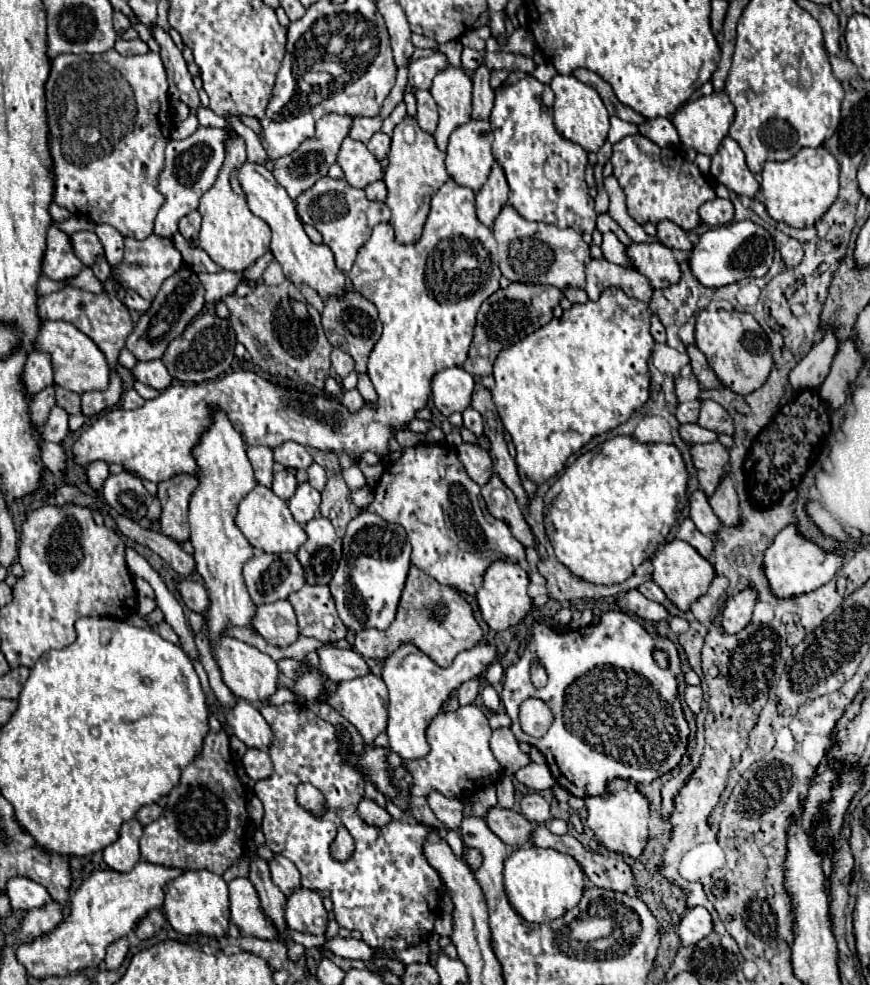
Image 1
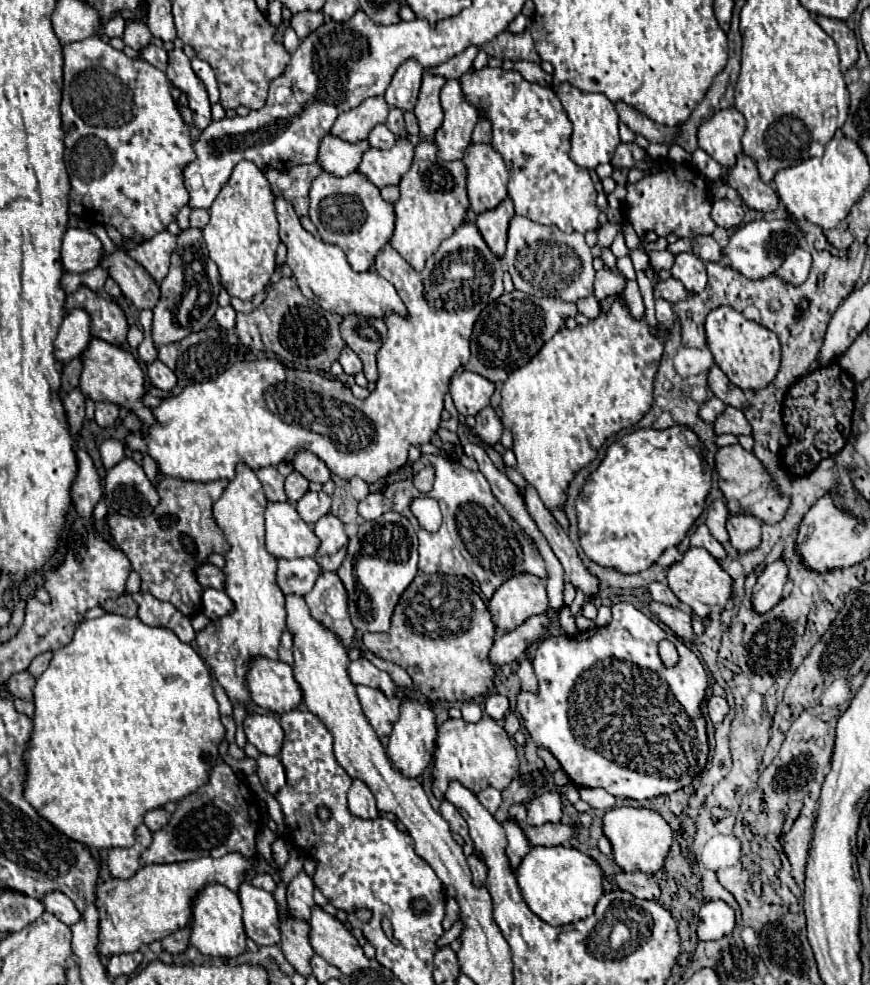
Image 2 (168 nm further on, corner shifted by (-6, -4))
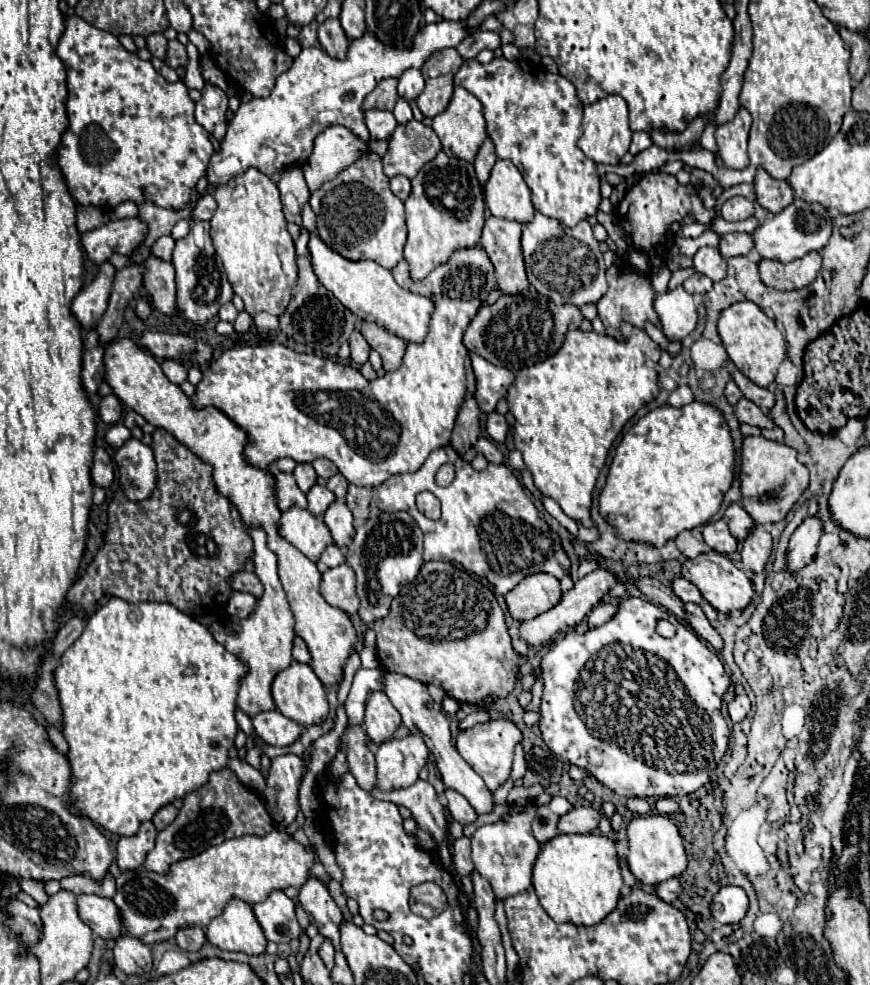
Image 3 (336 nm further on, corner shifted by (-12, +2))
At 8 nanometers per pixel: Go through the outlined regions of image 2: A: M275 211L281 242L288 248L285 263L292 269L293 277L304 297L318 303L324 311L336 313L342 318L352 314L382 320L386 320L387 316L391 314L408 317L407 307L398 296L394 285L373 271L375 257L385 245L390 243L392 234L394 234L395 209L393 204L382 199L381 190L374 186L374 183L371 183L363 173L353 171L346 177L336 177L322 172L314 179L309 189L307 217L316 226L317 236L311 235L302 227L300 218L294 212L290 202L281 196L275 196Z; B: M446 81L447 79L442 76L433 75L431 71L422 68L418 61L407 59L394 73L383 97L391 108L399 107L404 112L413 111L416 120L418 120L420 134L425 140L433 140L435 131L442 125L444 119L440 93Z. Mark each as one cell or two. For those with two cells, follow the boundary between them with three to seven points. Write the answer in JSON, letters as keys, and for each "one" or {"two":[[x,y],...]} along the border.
{"A":{"two":[[317,235],[325,242],[335,244],[344,253],[347,262],[356,271],[372,271]]},"B":{"two":[[424,69],[419,90],[413,110]]}}

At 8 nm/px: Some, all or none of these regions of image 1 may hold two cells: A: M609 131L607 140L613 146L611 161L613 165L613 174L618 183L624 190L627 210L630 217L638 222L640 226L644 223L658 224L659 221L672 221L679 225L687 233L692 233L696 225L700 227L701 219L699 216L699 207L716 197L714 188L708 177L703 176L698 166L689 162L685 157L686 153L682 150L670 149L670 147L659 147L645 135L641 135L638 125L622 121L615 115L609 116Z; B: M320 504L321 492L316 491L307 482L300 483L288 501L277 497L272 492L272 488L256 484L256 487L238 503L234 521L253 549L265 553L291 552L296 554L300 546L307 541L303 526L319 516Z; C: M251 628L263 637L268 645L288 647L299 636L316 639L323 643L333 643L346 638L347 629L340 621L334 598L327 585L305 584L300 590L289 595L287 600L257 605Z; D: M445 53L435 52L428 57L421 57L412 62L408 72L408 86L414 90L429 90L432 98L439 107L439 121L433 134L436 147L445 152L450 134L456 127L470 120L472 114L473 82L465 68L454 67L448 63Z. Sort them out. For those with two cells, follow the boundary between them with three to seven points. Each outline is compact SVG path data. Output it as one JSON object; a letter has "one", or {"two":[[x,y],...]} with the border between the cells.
{"A":{"two":[[638,133],[624,136],[612,145]]},"B":{"two":[[287,501],[291,516],[302,526]]},"C":{"two":[[286,600],[293,609],[299,635]]},"D":{"two":[[448,63],[433,77],[429,89]]}}

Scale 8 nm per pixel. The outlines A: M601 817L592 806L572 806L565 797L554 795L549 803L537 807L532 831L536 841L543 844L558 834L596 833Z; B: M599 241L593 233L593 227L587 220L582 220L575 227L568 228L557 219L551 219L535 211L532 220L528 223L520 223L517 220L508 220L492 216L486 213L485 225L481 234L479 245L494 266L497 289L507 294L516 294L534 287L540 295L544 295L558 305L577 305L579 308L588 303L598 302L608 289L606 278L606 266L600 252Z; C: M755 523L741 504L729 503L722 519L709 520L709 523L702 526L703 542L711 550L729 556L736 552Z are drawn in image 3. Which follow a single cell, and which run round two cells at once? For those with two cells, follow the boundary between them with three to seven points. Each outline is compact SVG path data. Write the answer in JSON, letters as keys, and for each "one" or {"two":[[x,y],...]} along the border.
{"A":{"two":[[573,807],[556,822],[556,830],[559,833]]},"B":{"two":[[523,224],[520,233],[520,252],[529,285]]},"C":{"two":[[722,518],[728,531],[739,543]]}}

